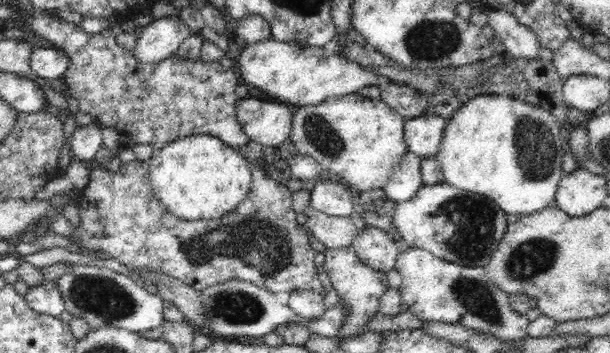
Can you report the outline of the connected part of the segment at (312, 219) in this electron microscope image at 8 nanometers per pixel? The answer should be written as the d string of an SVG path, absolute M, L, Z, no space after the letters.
M308 205L303 214L307 216L306 229L320 241L320 244L324 246L325 250L338 250L340 248L346 248L350 246L358 232L355 224L349 216L331 217L323 212L314 209L311 205Z

